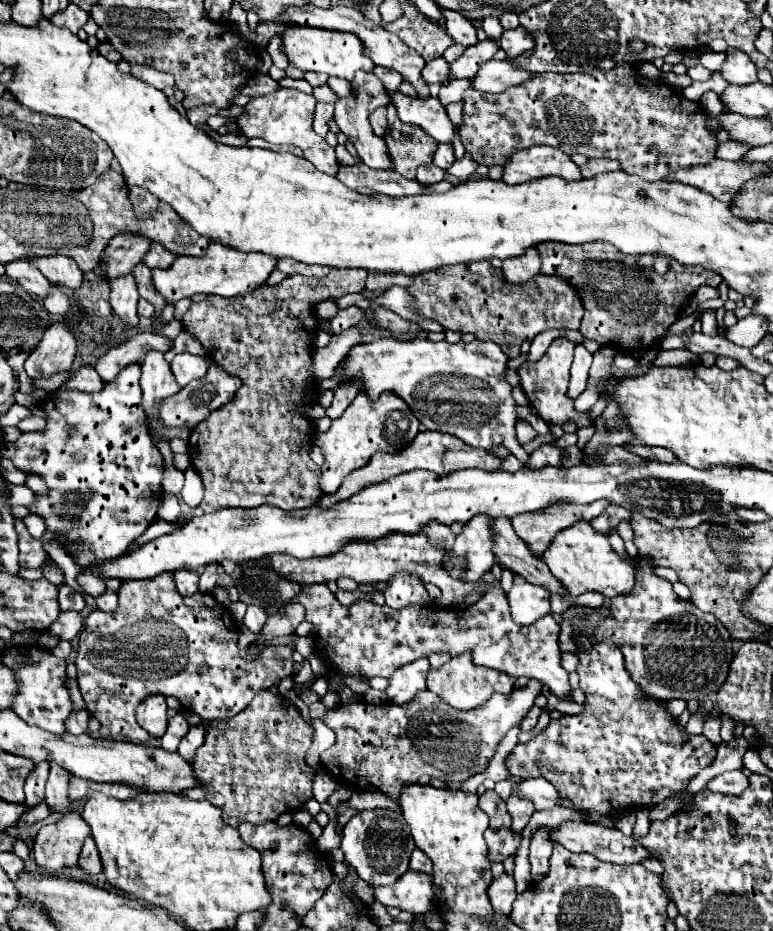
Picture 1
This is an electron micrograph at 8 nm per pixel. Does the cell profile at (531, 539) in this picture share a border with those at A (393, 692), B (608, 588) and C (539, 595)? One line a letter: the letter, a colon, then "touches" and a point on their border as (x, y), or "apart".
A: apart
B: touches (563, 530)
C: apart

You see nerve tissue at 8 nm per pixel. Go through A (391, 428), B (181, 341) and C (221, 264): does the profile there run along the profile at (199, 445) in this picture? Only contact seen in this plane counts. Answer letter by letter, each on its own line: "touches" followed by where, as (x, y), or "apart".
A: touches (319, 481)
B: touches (196, 339)
C: touches (236, 295)

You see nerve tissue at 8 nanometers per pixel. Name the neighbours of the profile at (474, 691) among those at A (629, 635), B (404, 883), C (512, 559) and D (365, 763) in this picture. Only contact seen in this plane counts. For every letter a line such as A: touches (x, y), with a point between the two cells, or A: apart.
A: apart
B: apart
C: apart
D: touches (470, 709)

